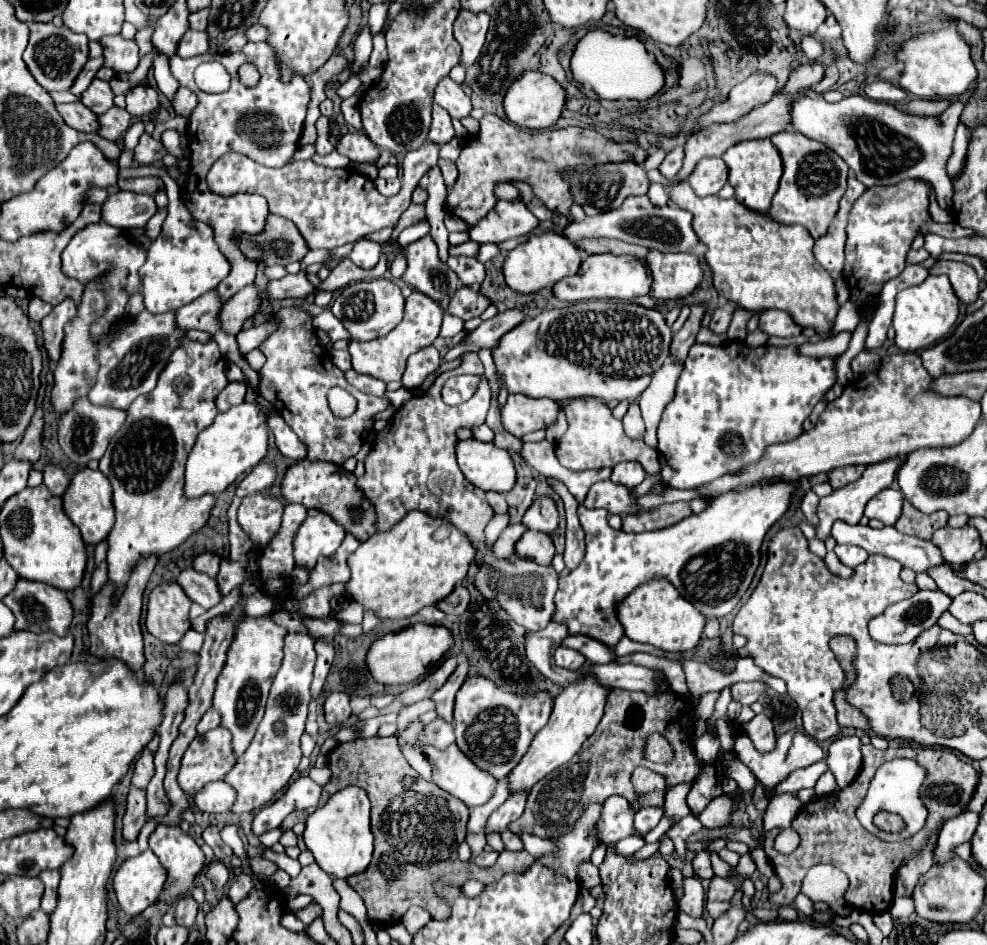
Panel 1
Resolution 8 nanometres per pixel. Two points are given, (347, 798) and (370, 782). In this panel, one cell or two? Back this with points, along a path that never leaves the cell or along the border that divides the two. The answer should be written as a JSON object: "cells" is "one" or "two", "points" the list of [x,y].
{"cells":"two","points":[[326,803],[334,793],[349,786],[364,789],[370,798],[371,830],[374,834],[373,859],[365,873],[351,878]]}

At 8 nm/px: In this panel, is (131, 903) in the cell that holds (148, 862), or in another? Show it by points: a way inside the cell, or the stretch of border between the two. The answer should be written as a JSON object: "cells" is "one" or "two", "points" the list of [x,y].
{"cells":"one","points":[[139,884]]}

